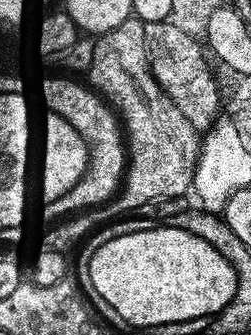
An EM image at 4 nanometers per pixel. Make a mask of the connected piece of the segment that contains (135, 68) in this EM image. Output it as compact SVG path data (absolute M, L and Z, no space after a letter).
M131 16L128 18L130 25L125 25L120 23L122 29L116 27L112 31L108 31L110 37L106 37L106 41L102 41L102 45L95 42L95 59L91 64L91 67L88 72L88 78L90 78L89 84L93 86L95 90L113 108L116 110L124 130L124 140L126 143L126 151L128 154L128 160L125 166L125 176L124 180L121 183L120 192L113 198L112 206L118 213L130 213L133 209L142 209L145 205L150 205L153 201L174 201L177 197L182 197L186 192L191 192L192 186L194 185L194 173L196 167L198 166L198 150L200 148L200 133L193 129L192 124L189 123L188 119L184 117L184 113L180 111L179 107L176 107L176 103L168 97L168 95L161 89L158 85L156 79L153 77L153 71L150 69L149 59L146 56L146 47L145 47L145 21L138 20L137 17Z

